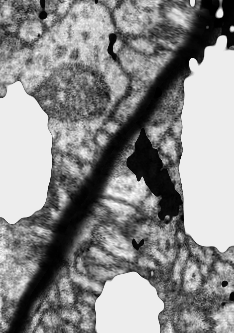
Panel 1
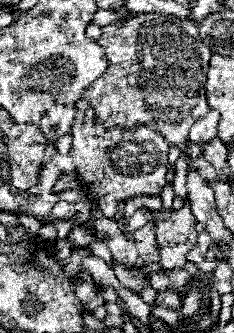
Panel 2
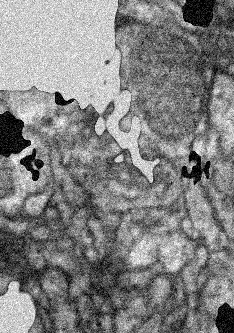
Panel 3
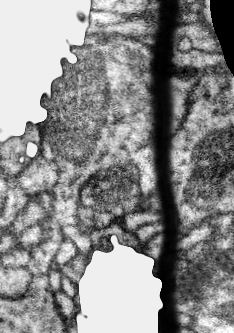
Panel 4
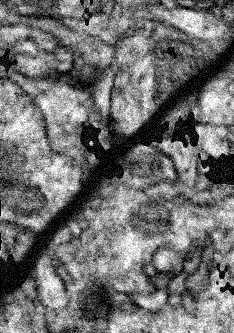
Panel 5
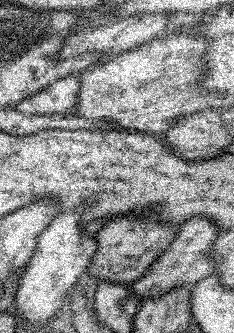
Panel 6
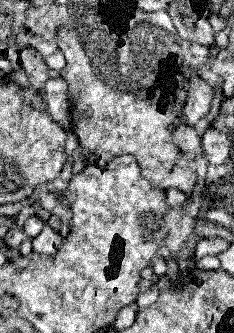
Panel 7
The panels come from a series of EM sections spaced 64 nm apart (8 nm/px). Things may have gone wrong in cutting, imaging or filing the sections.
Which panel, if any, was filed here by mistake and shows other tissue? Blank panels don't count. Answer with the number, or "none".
6

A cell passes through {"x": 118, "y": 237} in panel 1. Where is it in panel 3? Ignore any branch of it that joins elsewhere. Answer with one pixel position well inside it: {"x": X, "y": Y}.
{"x": 144, "y": 255}

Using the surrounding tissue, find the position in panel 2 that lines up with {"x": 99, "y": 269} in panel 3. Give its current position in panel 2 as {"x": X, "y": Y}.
{"x": 132, "y": 271}

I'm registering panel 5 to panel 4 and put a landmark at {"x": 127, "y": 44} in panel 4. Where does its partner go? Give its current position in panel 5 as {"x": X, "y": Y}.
{"x": 134, "y": 40}

